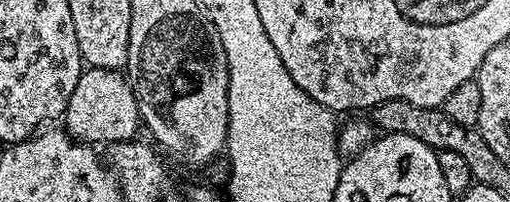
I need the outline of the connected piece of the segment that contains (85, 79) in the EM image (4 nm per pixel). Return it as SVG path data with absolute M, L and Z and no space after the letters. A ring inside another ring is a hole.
M95 66L83 69L70 97L70 106L64 115L64 129L74 141L87 144L131 141L137 135L134 133L140 130L140 119L138 101L129 81L116 70Z

